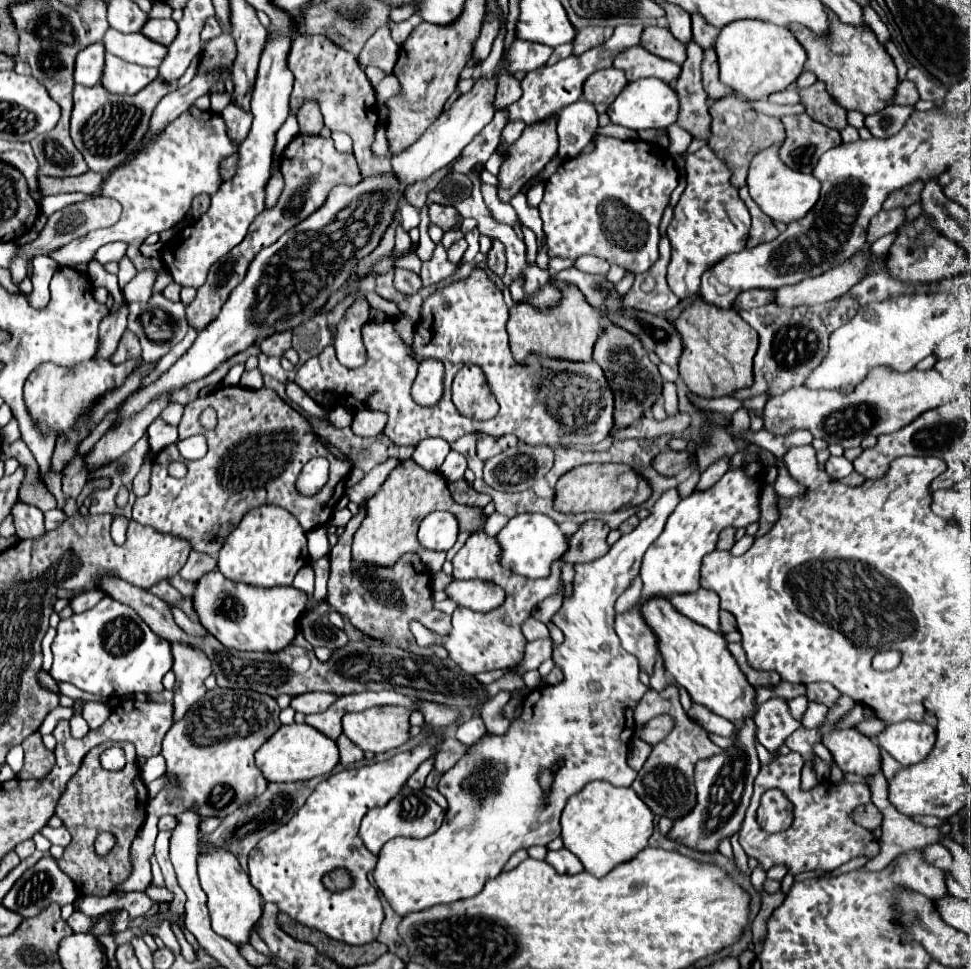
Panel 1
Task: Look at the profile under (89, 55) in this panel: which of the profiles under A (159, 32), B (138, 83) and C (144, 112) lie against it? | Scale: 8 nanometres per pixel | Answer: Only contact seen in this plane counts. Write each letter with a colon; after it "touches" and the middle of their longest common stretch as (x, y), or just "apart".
A: apart
B: touches (103, 67)
C: touches (86, 85)

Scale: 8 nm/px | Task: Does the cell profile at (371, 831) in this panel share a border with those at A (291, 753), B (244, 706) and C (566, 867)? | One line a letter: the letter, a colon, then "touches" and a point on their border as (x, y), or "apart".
A: apart
B: apart
C: apart

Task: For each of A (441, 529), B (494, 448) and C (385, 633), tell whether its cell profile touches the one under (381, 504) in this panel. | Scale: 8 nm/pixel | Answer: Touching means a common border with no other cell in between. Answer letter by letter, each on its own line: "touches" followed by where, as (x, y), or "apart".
A: touches (435, 511)
B: apart
C: touches (370, 564)

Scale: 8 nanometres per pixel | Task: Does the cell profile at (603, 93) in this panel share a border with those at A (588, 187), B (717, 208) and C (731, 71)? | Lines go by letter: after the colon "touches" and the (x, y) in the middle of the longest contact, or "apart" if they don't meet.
A: apart
B: apart
C: apart

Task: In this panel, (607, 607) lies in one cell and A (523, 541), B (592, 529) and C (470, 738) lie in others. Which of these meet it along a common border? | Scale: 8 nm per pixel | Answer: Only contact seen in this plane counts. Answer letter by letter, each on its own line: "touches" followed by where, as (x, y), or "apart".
A: apart
B: touches (594, 559)
C: touches (476, 742)

